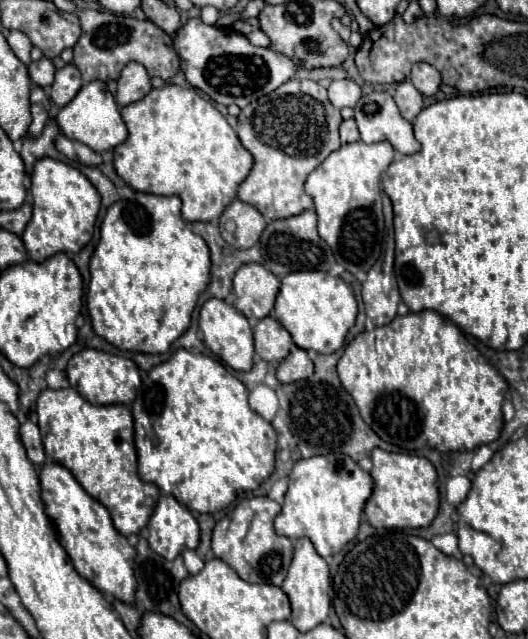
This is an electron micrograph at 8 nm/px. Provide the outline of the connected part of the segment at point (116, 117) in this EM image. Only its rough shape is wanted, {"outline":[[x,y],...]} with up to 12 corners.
{"outline":[[85,84],[59,110],[67,138],[95,152],[127,138],[113,94]]}

